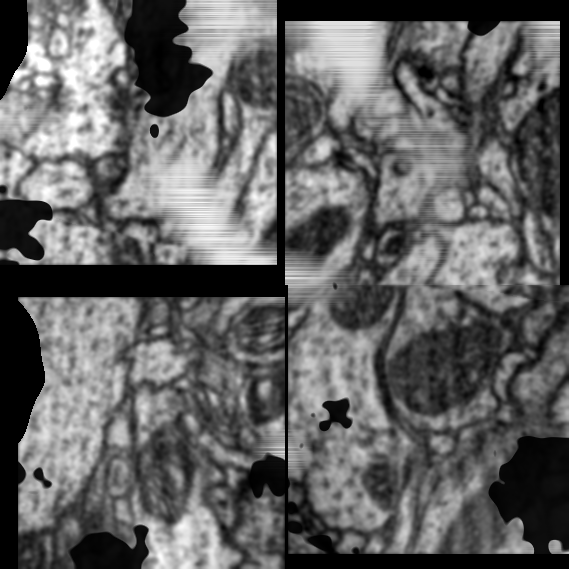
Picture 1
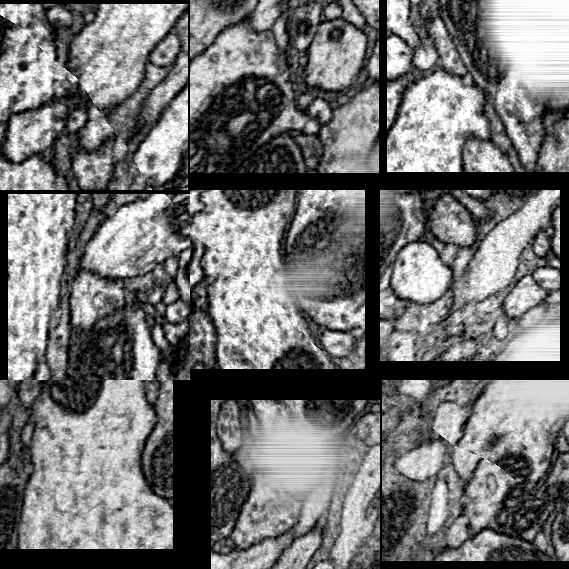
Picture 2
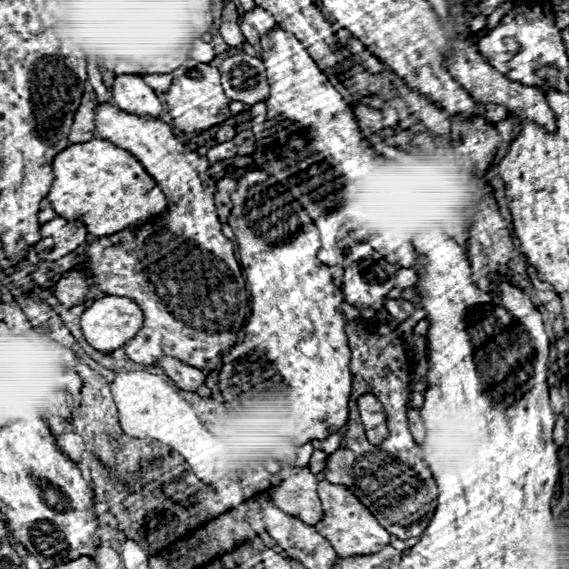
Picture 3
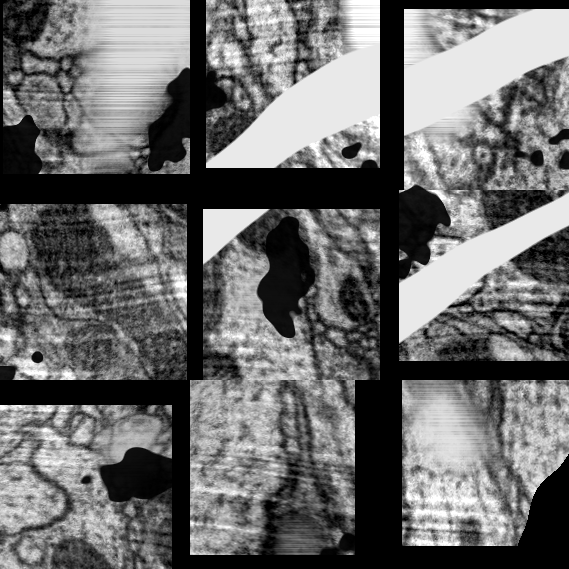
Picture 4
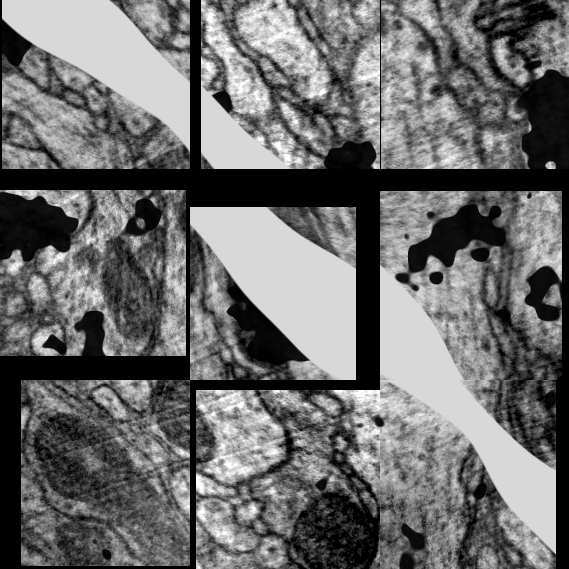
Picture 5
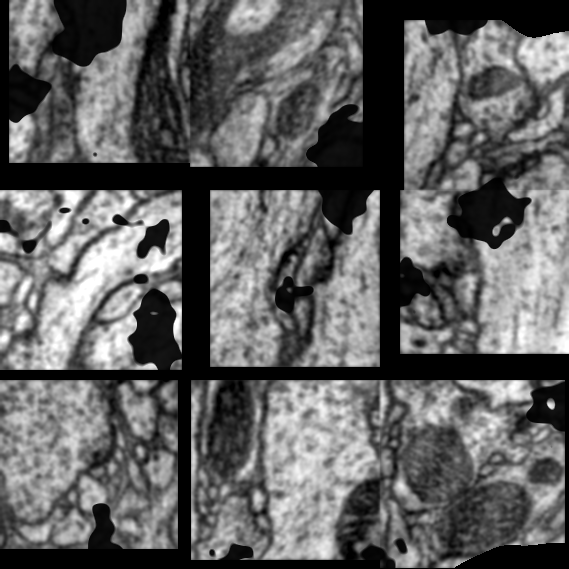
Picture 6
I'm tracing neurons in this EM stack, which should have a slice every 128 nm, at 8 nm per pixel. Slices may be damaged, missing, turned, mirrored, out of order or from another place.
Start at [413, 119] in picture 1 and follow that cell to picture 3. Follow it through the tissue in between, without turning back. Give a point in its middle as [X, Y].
[160, 83]

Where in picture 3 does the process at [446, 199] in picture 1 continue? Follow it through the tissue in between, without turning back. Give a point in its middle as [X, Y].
[132, 97]

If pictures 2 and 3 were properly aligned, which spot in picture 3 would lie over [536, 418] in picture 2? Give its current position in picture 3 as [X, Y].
[25, 486]

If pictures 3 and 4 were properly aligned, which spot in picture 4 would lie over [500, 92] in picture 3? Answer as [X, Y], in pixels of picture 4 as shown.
[489, 139]

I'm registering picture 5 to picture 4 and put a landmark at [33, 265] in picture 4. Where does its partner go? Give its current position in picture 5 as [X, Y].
[44, 474]

